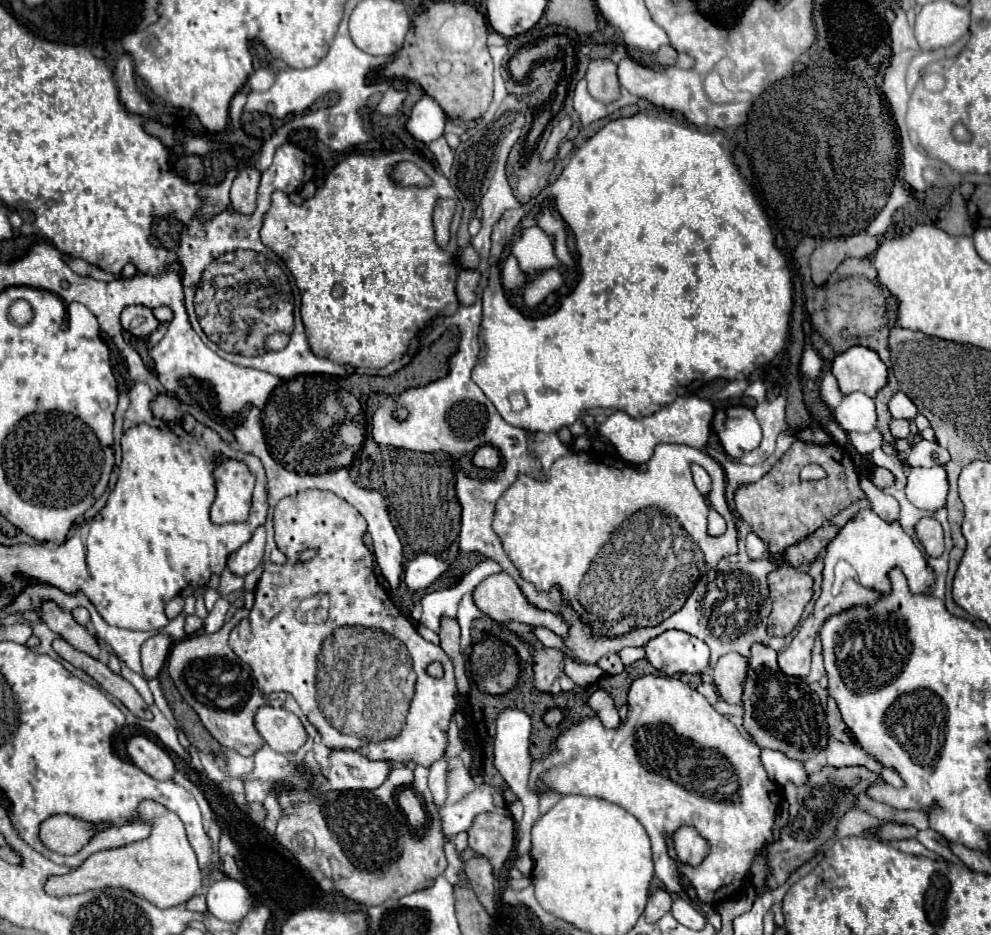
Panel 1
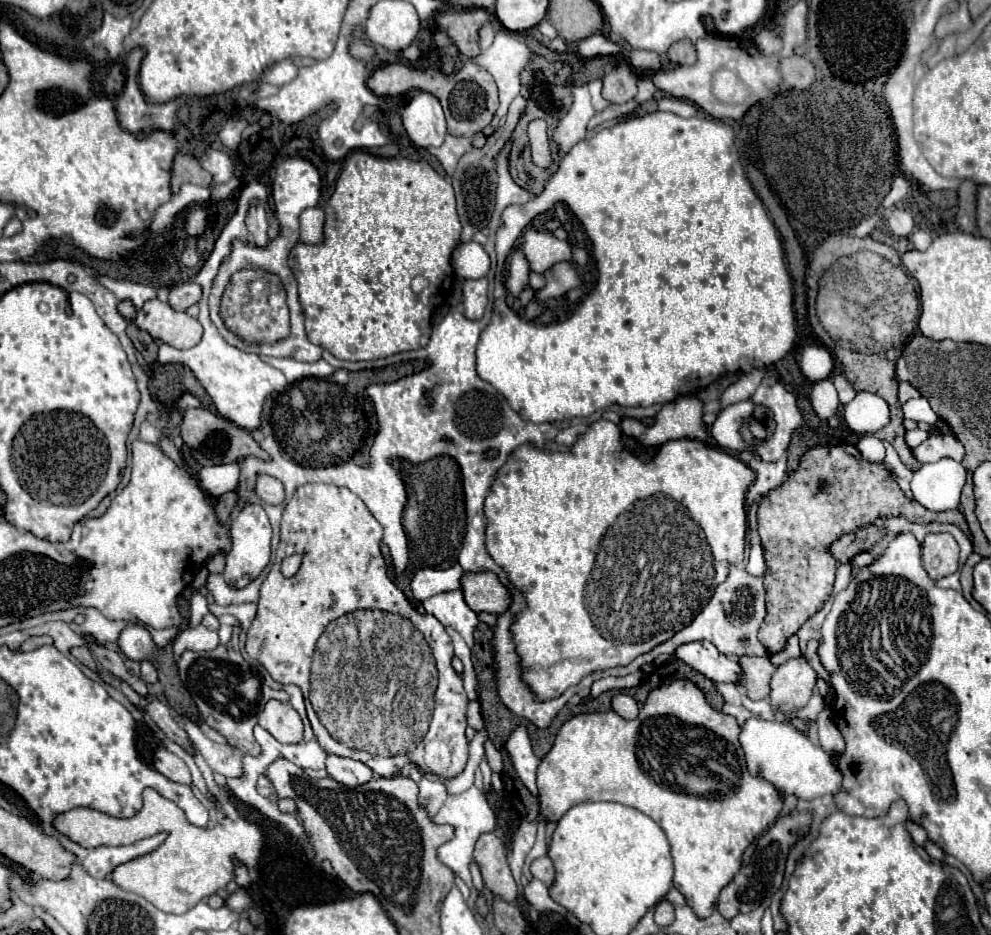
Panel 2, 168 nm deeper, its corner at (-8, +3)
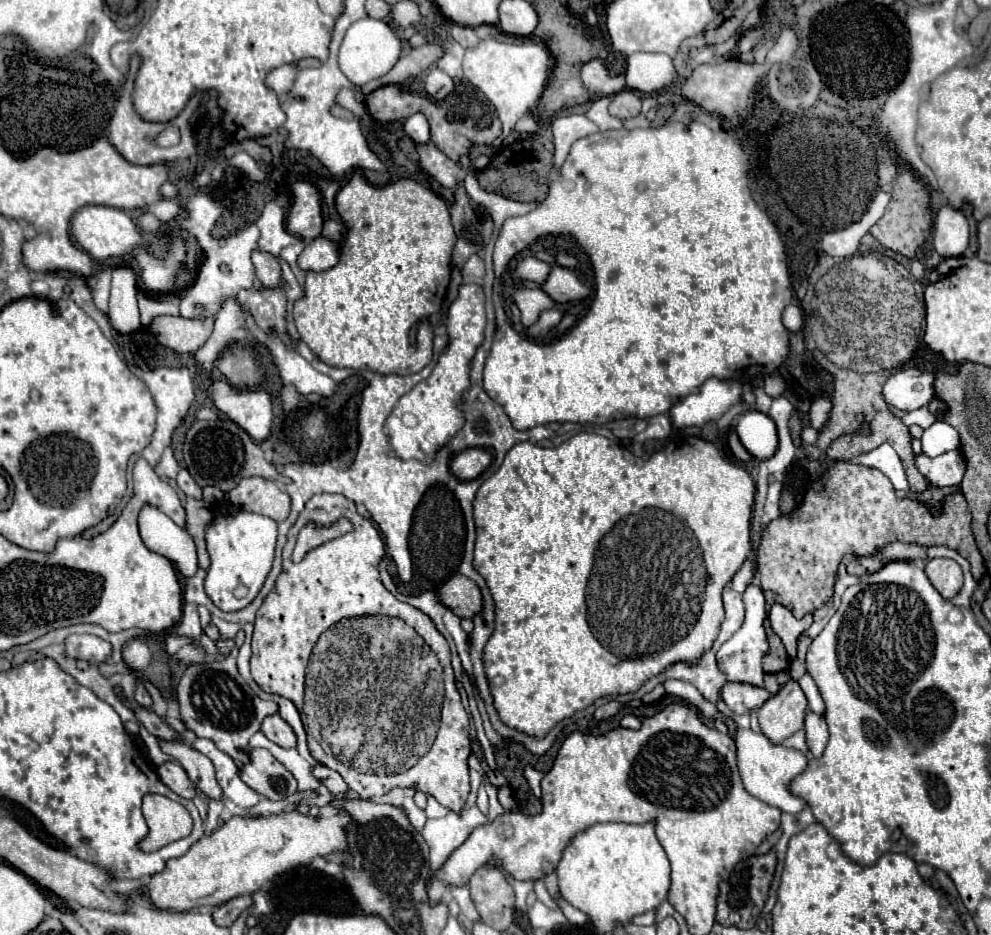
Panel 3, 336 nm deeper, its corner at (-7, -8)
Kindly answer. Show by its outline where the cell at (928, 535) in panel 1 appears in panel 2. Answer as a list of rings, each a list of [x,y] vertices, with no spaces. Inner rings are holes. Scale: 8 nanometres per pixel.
[[[929,534],[921,546],[923,568],[933,580],[959,570],[959,546],[951,534]]]

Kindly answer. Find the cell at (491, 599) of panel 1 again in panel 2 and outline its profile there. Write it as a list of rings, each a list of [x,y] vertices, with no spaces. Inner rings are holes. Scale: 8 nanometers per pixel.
[[[463,572],[461,592],[465,604],[475,612],[501,614],[511,602],[507,588],[493,572]]]

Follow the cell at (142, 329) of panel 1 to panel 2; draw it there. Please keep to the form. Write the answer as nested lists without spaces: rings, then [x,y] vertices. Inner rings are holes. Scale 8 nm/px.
[[[157,298],[145,302],[145,306],[137,312],[135,324],[173,348],[191,348],[199,344],[203,336],[203,326],[197,318],[189,316],[187,312],[173,310],[169,304]]]

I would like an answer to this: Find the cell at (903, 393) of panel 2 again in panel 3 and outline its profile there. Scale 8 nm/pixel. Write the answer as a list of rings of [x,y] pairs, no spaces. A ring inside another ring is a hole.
[[[898,369],[884,383],[884,399],[900,411],[912,411],[928,405],[934,397],[934,375],[920,369]]]

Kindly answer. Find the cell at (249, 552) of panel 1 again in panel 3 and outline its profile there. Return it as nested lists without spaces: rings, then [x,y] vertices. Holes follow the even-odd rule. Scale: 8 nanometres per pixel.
[[[220,503],[216,505],[214,519],[206,531],[206,541],[212,559],[212,565],[206,573],[206,593],[222,611],[238,611],[246,607],[256,597],[256,593],[264,585],[266,575],[272,569],[276,547],[276,521],[248,511],[238,511],[232,517],[232,513],[226,515],[226,505]],[[238,585],[248,587],[245,596],[241,596]]]

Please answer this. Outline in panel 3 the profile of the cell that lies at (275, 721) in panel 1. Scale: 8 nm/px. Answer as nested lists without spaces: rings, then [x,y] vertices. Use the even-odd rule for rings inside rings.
[[[270,715],[264,719],[262,729],[260,729],[272,743],[288,749],[288,747],[296,747],[296,733],[292,731],[292,727],[280,717],[280,715]]]

